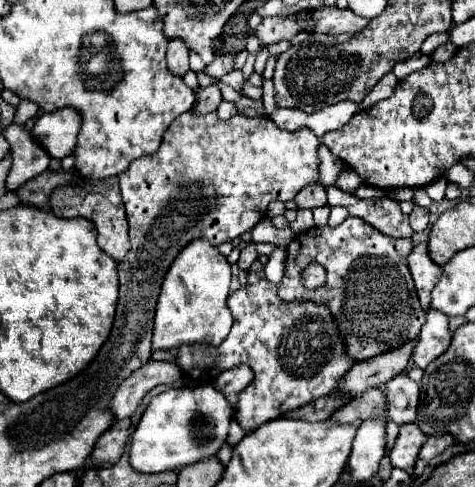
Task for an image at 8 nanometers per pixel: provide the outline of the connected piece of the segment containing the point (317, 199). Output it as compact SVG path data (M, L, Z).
M311 184L309 188L301 190L295 198L299 208L317 208L317 206L325 206L327 204L327 194L325 194L325 186L321 184Z

